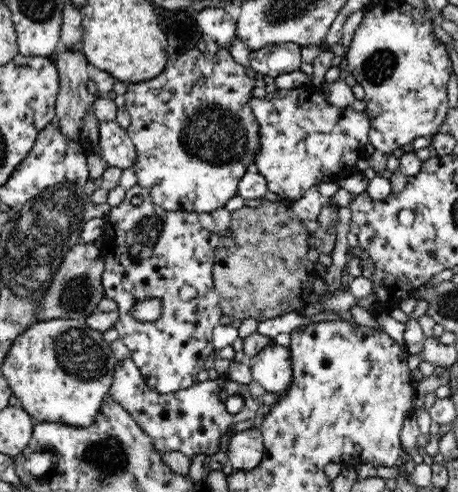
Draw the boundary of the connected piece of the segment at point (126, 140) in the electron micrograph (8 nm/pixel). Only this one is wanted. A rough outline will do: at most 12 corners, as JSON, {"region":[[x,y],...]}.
{"region":[[116,120],[100,122],[99,147],[109,166],[135,163],[135,144]]}

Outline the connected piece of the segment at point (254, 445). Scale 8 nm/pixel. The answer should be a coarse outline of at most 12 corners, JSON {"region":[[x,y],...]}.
{"region":[[255,428],[229,438],[233,470],[254,470],[264,452]]}

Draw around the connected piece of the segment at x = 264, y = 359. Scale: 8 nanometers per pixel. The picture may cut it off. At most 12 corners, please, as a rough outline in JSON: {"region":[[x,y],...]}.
{"region":[[266,343],[249,358],[252,378],[266,391],[291,383],[288,347]]}

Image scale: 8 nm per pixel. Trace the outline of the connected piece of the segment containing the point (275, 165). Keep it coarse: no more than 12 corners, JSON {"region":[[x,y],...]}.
{"region":[[311,83],[249,105],[253,162],[296,200],[356,172],[370,120]]}

